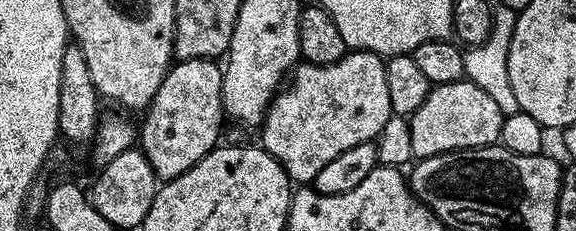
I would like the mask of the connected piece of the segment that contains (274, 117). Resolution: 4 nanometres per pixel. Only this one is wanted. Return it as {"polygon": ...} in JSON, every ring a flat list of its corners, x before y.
{"polygon":[[349,50,333,63,304,61,291,72,286,86,273,99,268,112,264,114,258,134,264,150,278,161,278,165,282,165,293,184,311,184,318,177,318,173,322,173,322,169,326,169,326,165,330,165,330,161,338,157,338,153,346,153,346,149,354,149,354,145,375,140,382,125,386,125,386,121,392,116,384,65,385,60,373,51]]}

